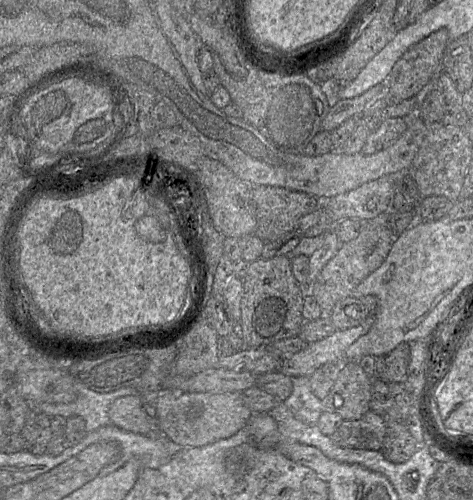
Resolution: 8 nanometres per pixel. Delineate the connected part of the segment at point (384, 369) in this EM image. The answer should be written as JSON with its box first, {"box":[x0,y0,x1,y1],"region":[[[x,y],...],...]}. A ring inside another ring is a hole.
{"box":[374,343,410,383],"region":[[[401,343],[392,351],[376,357],[374,378],[404,383],[407,379],[410,346],[410,343]]]}

